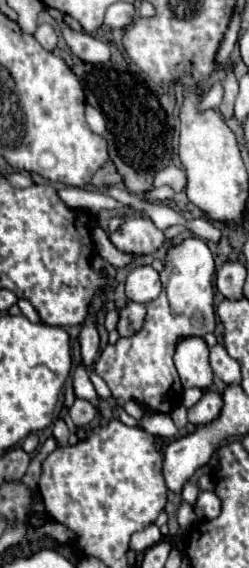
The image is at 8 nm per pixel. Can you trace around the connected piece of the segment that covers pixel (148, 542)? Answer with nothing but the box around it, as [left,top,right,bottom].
[130,524,162,552]

